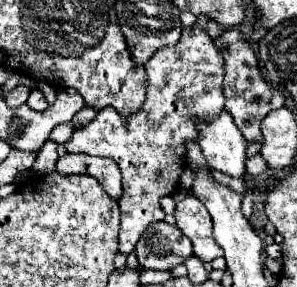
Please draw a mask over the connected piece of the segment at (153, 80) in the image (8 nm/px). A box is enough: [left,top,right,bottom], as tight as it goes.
[65,24,225,254]

